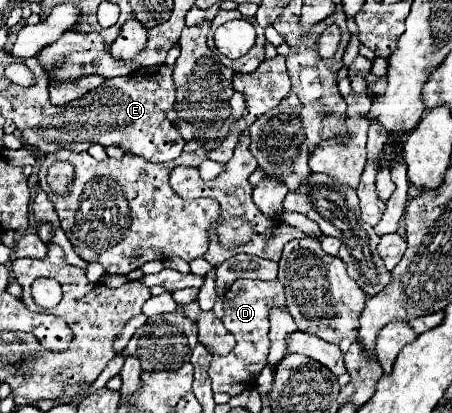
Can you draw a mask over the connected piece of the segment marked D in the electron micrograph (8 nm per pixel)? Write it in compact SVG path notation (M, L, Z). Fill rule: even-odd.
M250 279L234 281L228 295L224 297L222 323L236 337L236 347L226 357L212 355L208 375L212 379L212 391L214 393L224 391L224 393L230 393L234 397L234 395L240 395L242 391L256 385L256 379L266 365L266 357L268 357L268 349L270 349L268 315L270 315L272 307L286 307L284 287L278 279L274 279L274 281L250 281Z

